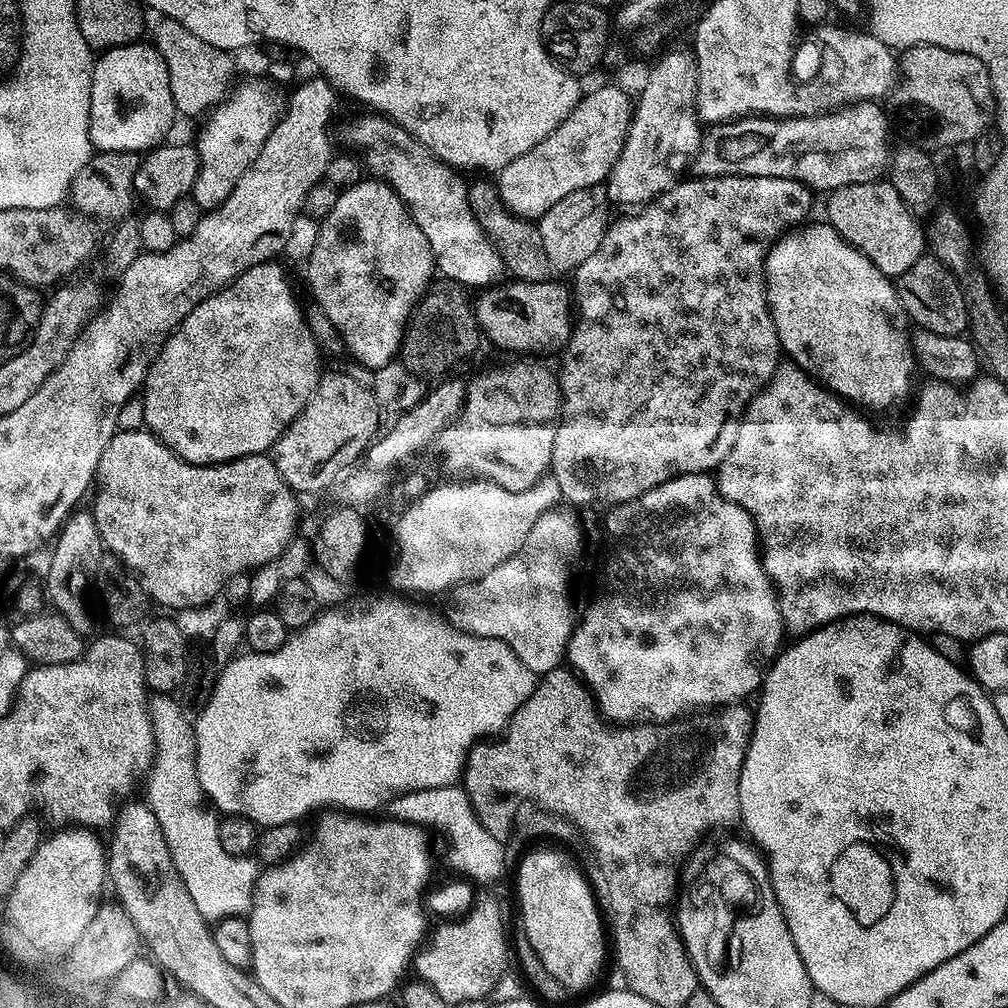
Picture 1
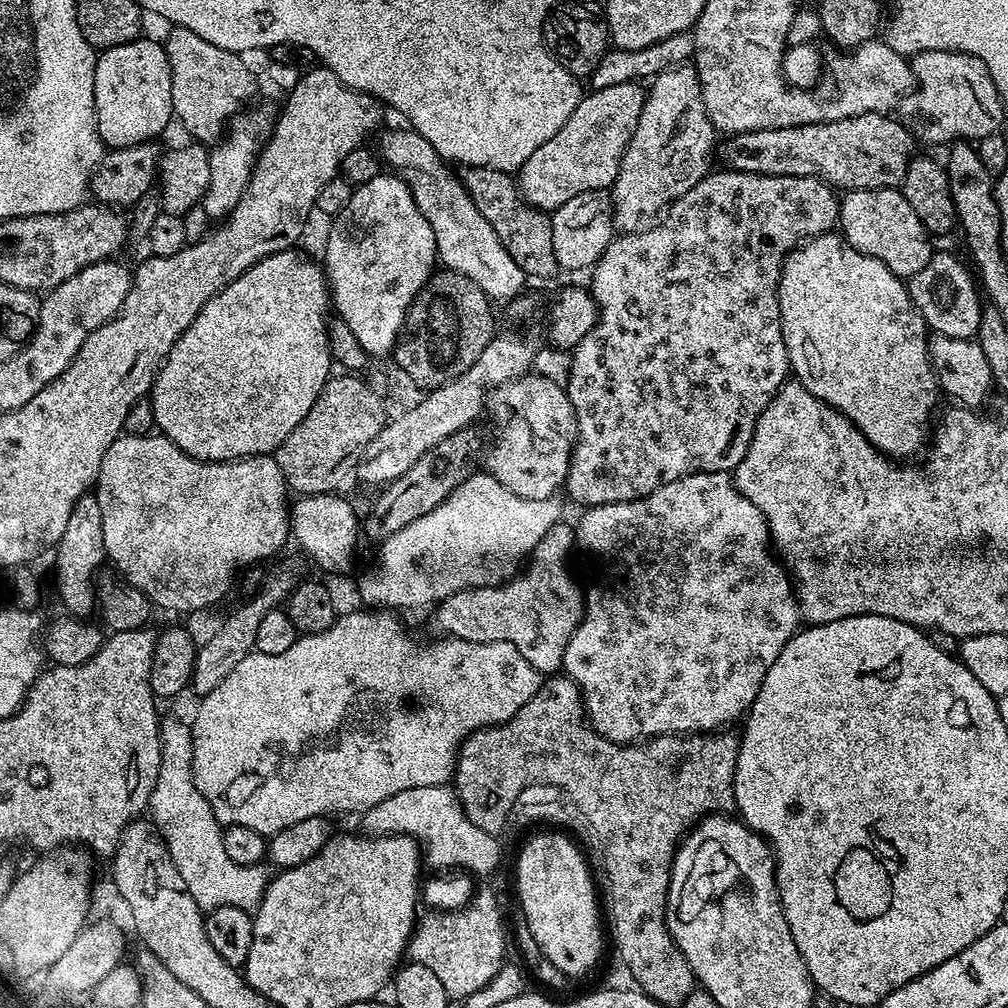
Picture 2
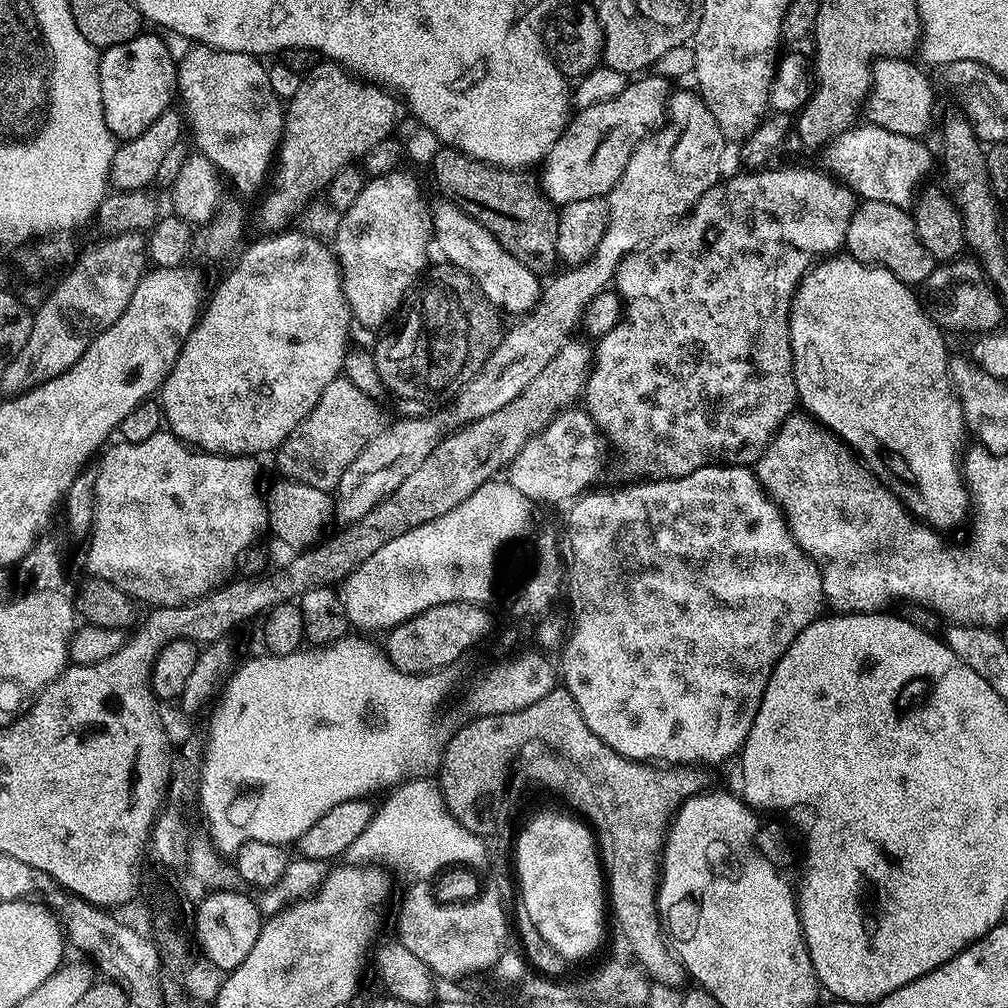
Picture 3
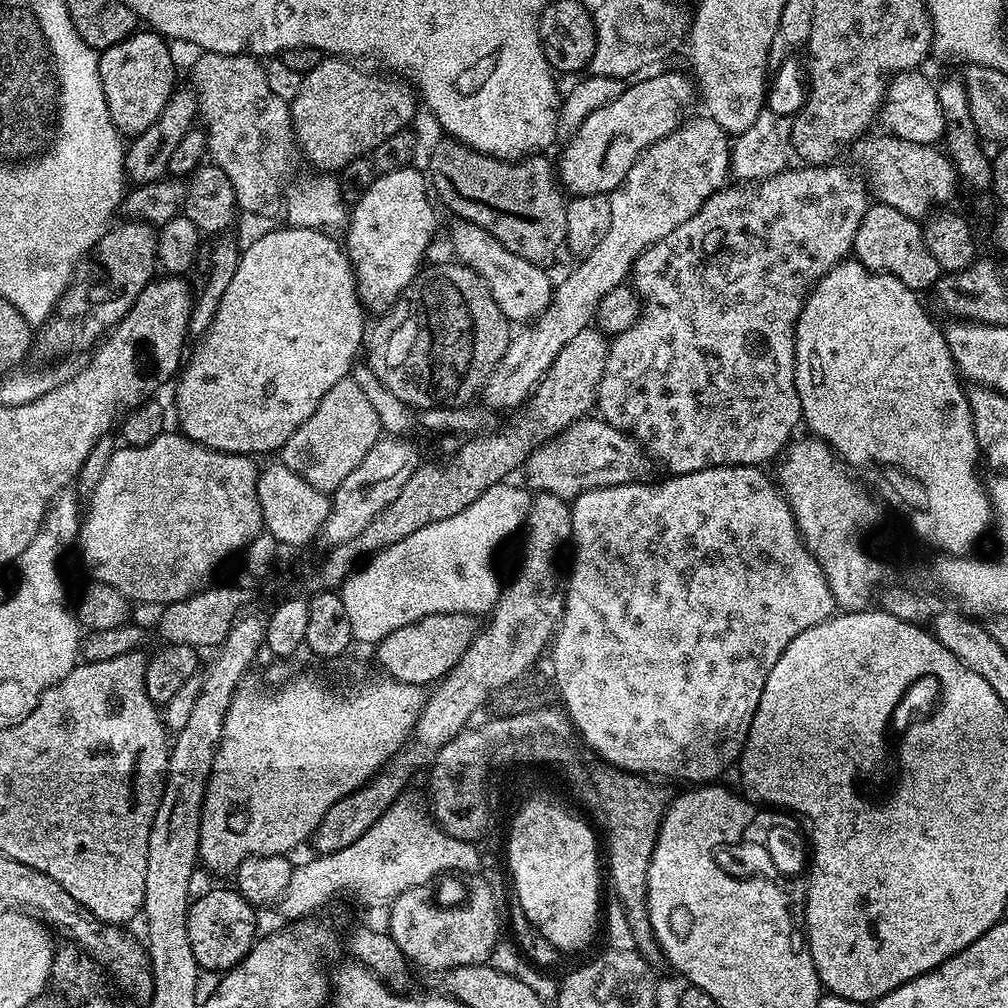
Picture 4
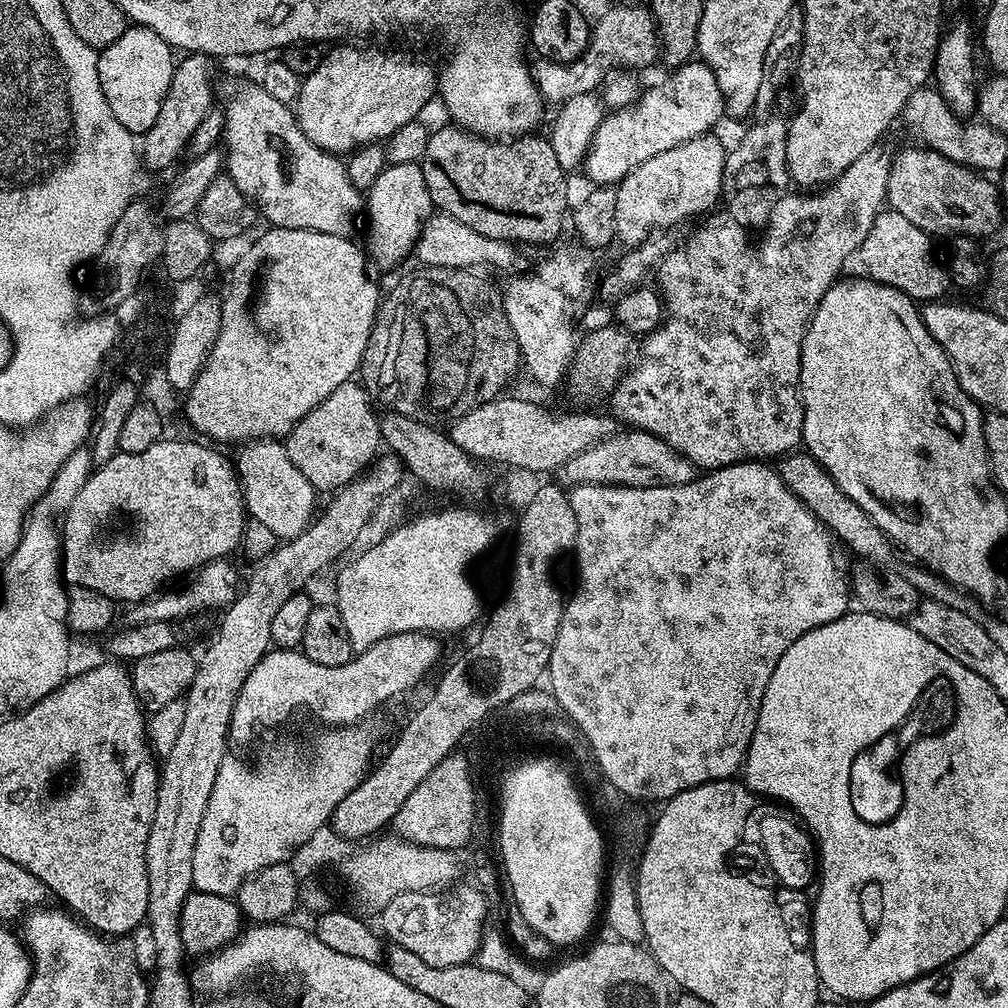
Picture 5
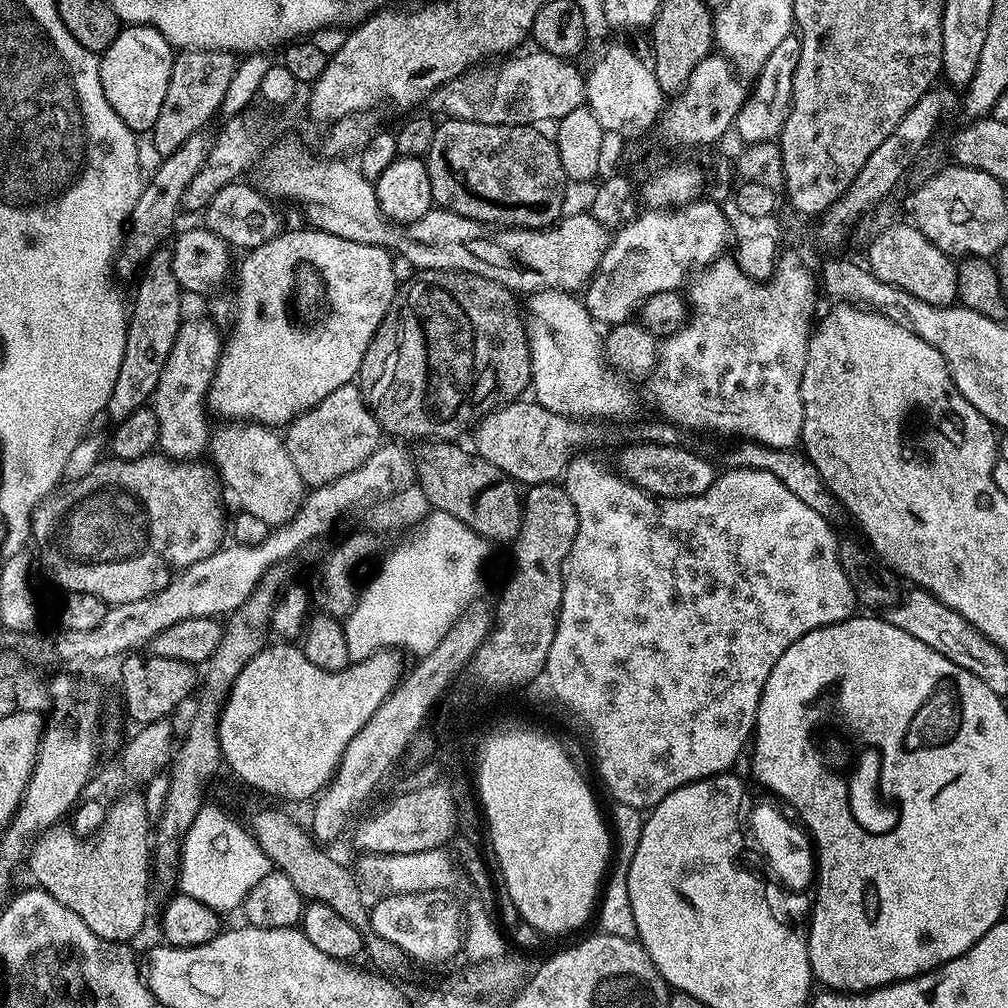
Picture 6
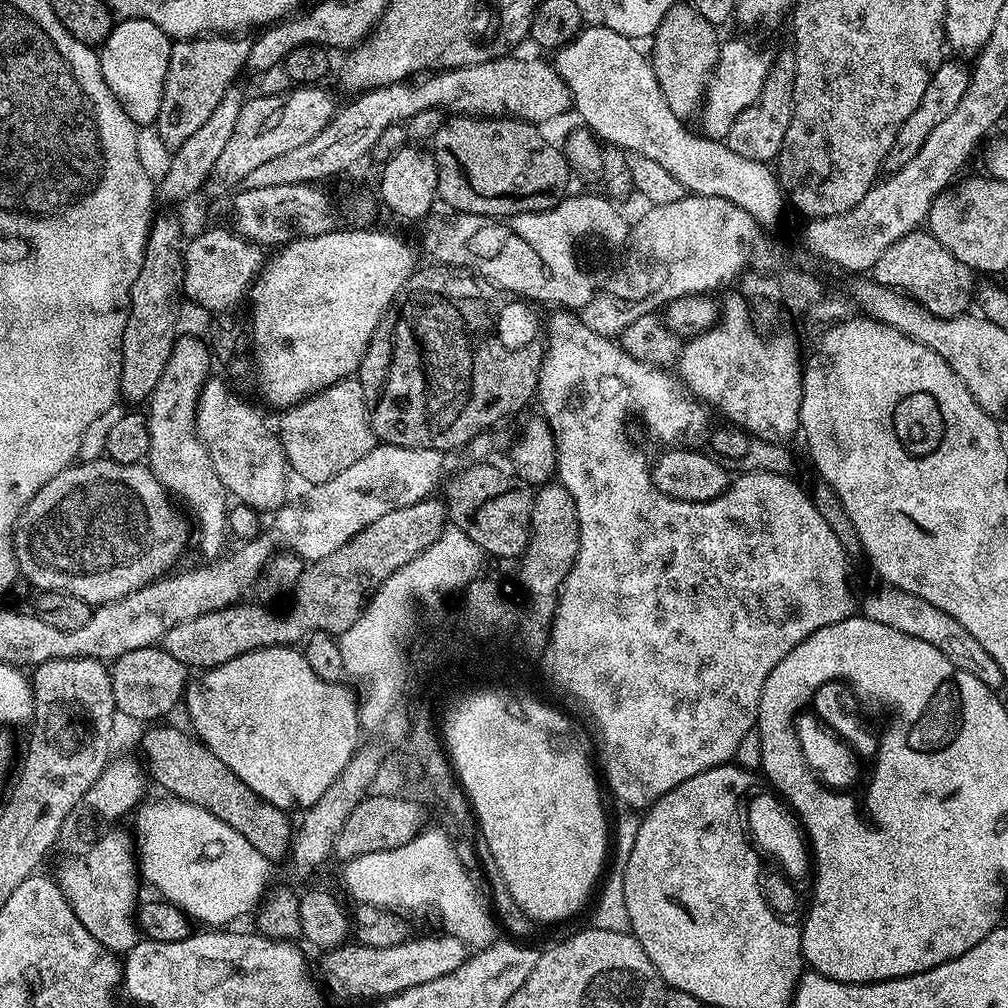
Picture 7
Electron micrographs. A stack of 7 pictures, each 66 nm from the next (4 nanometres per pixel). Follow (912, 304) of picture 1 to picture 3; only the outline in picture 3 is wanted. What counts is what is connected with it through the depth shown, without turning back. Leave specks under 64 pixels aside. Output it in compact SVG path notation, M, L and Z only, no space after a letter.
M955 258L940 262L933 267L932 273L924 279L922 285L922 303L929 318L945 333L976 332L992 334L997 331L1000 319L1006 316L992 283L975 259Z

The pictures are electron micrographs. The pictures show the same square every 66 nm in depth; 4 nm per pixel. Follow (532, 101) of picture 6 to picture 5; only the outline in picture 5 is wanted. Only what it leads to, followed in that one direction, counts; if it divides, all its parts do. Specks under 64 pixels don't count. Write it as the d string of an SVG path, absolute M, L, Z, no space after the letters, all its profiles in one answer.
M617 3L591 25L588 48L577 60L569 64L552 64L548 60L537 59L536 64L531 65L532 79L541 97L549 105L559 106L576 94L596 92L613 70L650 67L655 60L657 63L661 52L660 33L656 30L651 11L647 7L639 8L636 4Z

